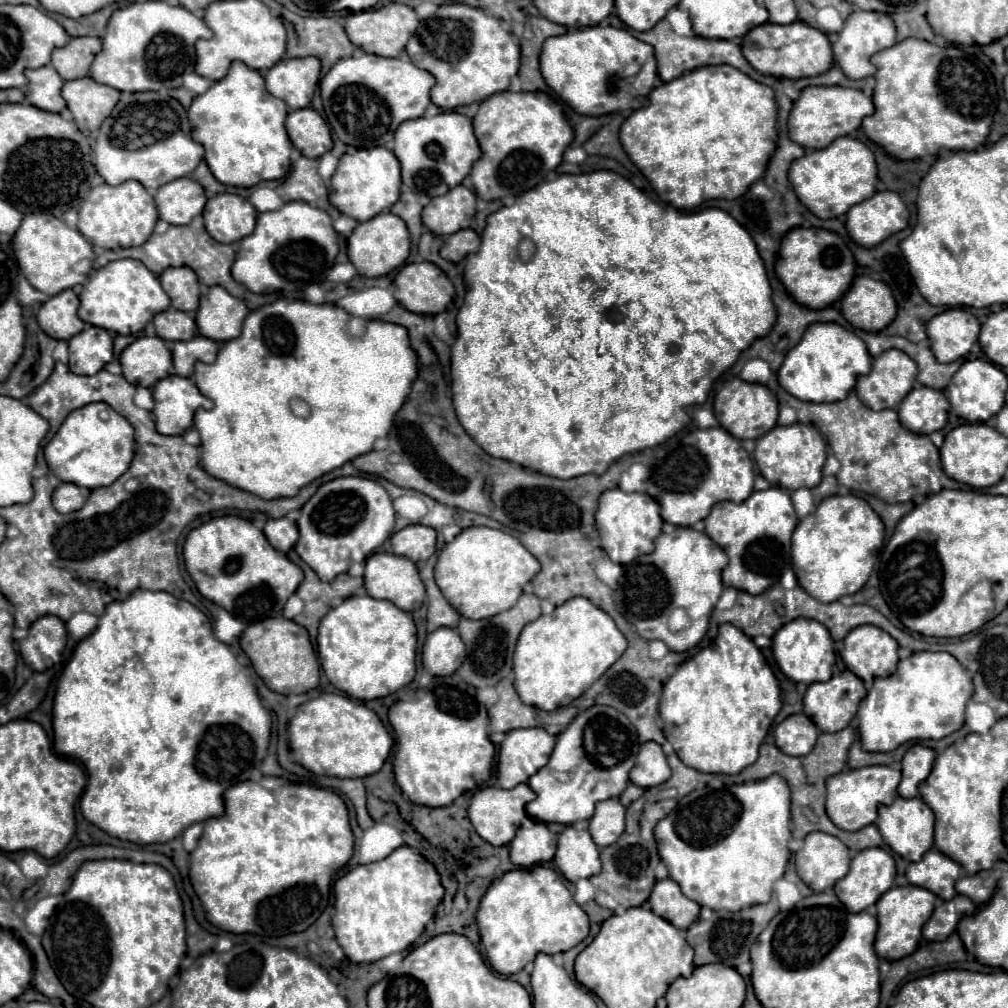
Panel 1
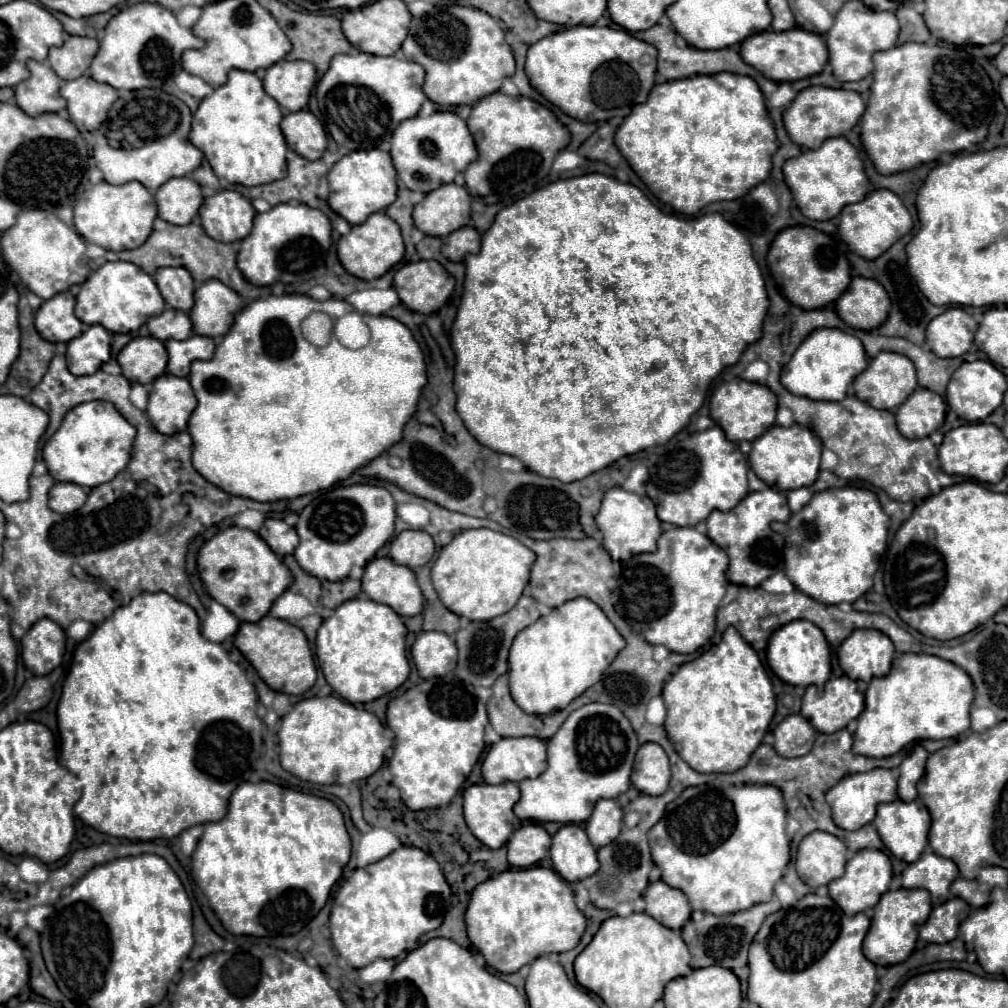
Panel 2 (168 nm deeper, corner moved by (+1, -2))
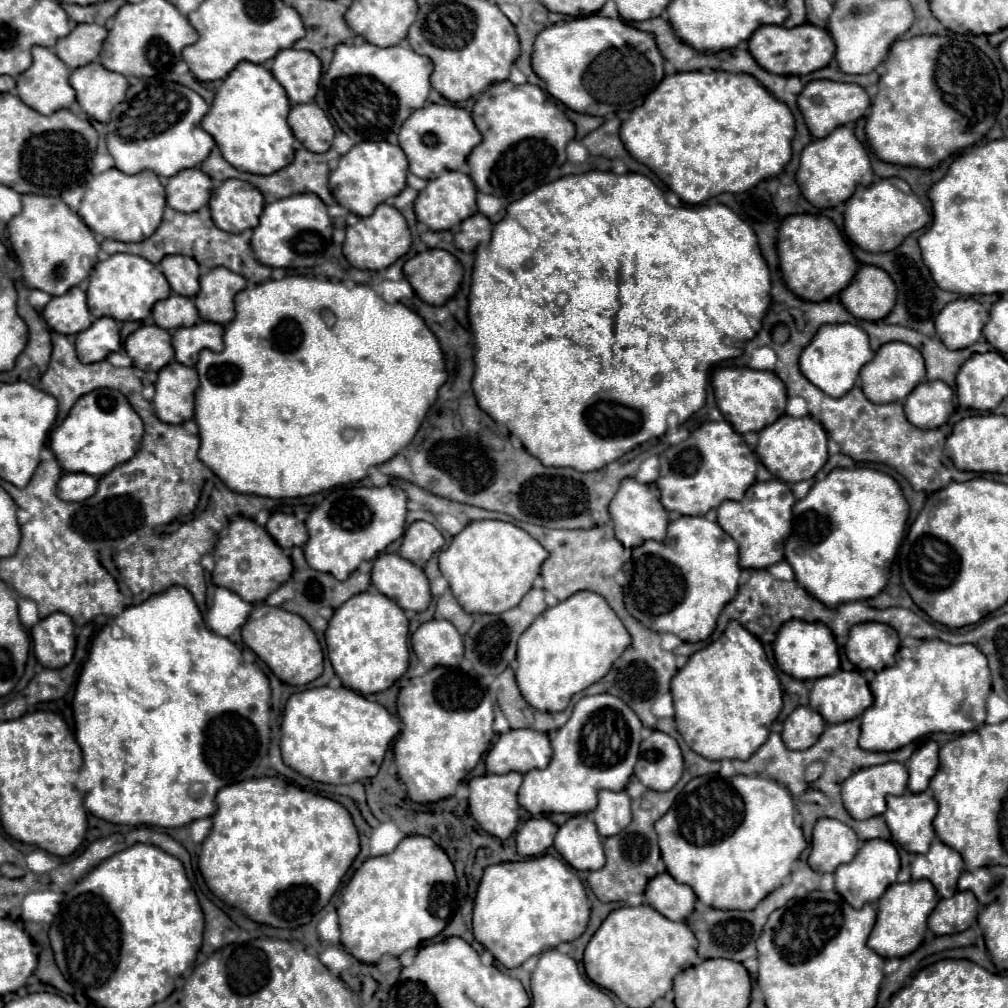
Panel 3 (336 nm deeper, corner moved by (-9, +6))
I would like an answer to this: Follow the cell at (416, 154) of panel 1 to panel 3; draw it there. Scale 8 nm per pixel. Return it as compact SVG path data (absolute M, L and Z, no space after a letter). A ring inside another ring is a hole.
M428 103L422 109L410 113L408 121L404 121L404 125L398 131L398 141L406 153L410 173L430 181L444 173L446 169L450 171L460 169L466 163L470 151L482 141L482 137L468 111L454 105Z

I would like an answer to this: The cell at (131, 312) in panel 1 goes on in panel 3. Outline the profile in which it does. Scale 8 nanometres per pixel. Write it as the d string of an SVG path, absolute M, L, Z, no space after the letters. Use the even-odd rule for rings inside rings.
M116 253L116 255L110 255L106 261L98 261L94 265L86 295L88 295L88 309L94 317L112 317L116 321L142 321L152 313L152 307L156 301L170 297L170 285L166 281L166 277L162 275L162 271L156 265L152 265L150 261L146 261L144 257Z

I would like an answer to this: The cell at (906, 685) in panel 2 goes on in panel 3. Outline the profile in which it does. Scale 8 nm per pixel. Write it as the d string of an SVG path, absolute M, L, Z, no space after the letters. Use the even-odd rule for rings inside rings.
M930 639L930 641L922 641L922 645L916 649L916 651L910 651L906 647L902 647L896 655L896 665L892 667L886 667L882 669L880 673L876 673L874 681L870 681L870 691L872 691L872 705L862 713L862 735L860 735L860 747L866 749L866 751L896 751L900 747L906 747L908 743L924 737L924 735L930 735L930 733L966 733L966 731L974 731L976 727L980 727L986 719L986 697L992 689L992 675L990 675L990 669L988 669L988 659L984 657L984 653L980 653L980 649L976 649L974 645L950 645L950 643L944 643L940 639Z

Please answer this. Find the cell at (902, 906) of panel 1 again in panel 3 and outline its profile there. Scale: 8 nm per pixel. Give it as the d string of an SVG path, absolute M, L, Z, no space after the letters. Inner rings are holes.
M908 881L908 883L892 883L884 897L878 901L878 919L868 937L868 945L884 959L890 957L906 957L910 955L922 941L927 931L928 915L938 903L936 889L932 889L930 881Z

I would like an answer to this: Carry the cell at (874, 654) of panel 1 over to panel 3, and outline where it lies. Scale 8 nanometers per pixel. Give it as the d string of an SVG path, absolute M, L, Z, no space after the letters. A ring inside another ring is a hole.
M864 623L852 627L852 633L846 643L846 657L860 671L880 671L896 663L894 657L898 647L898 633L890 625Z

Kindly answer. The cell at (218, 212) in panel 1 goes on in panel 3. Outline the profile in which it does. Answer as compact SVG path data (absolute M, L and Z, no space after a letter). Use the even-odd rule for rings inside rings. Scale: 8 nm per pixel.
M228 179L220 187L214 189L208 205L210 205L212 219L218 229L228 231L228 233L242 233L244 229L254 229L258 225L258 217L264 209L264 197L254 185L250 185L246 181Z

